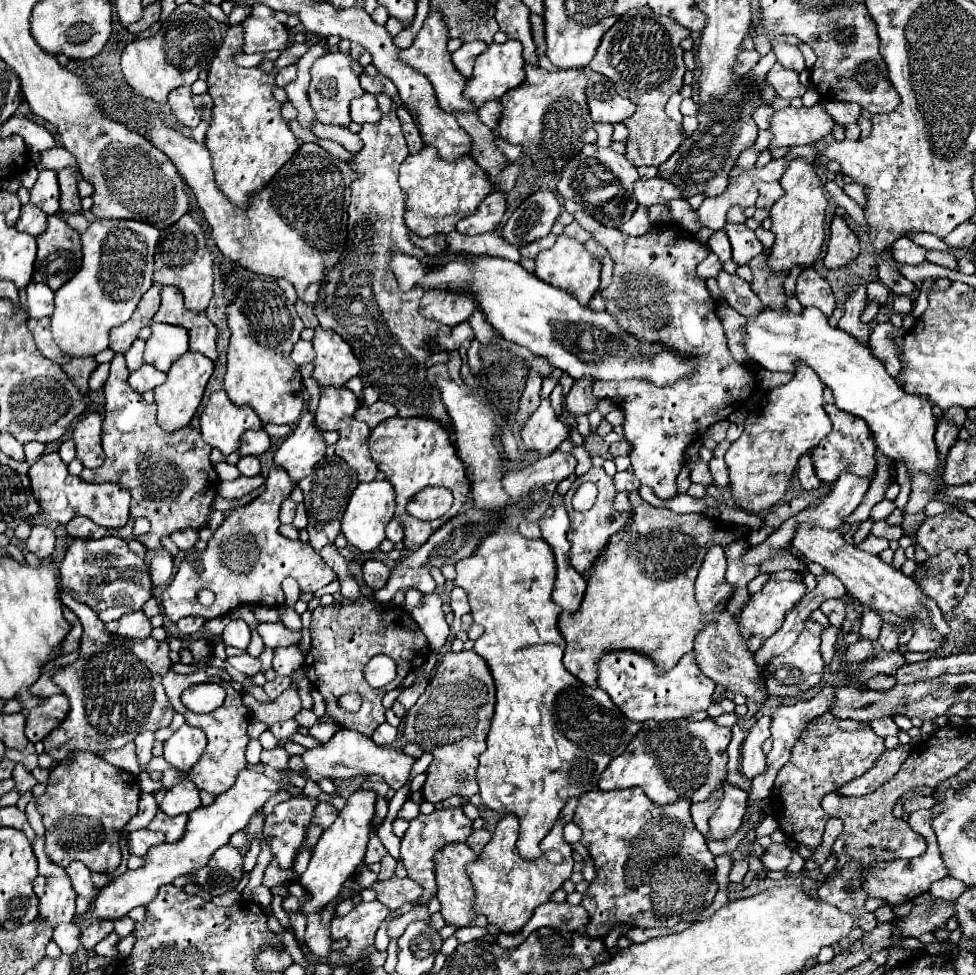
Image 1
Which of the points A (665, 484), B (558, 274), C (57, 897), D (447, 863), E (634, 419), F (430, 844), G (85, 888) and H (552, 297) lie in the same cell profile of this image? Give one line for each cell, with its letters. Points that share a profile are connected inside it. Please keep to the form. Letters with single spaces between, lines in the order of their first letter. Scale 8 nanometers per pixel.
A E
B
C
D
F
G
H

